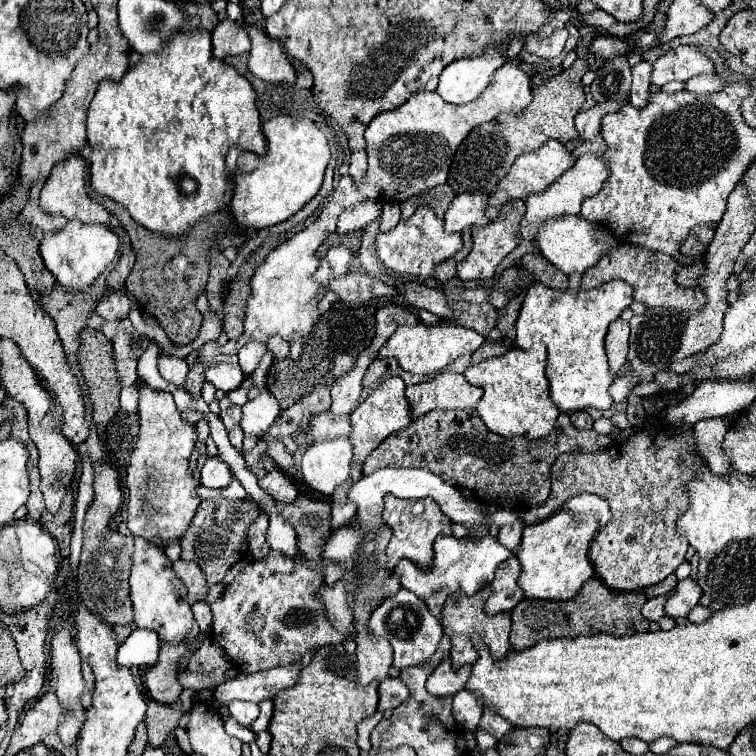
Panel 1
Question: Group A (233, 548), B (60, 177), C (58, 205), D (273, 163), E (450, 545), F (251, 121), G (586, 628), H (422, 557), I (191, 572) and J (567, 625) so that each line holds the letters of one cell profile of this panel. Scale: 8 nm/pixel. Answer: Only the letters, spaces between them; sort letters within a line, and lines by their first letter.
A
B C
D
E
F
G J
H
I

